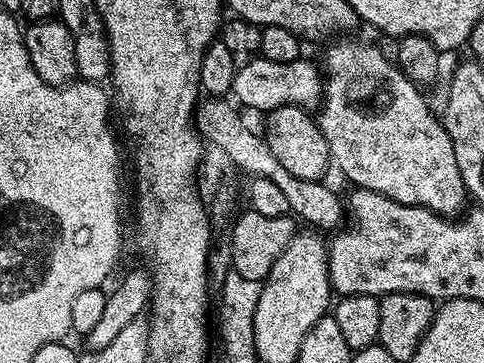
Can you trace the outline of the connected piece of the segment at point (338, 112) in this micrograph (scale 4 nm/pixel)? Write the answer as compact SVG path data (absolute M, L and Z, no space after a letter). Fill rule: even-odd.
M333 39L324 46L321 117L319 113L319 124L329 144L332 164L341 168L350 186L387 195L387 199L395 203L427 207L440 217L456 218L466 208L467 194L459 163L455 163L455 147L451 147L442 118L429 110L424 95L420 93L422 90L375 46L365 41L341 40L345 39Z

